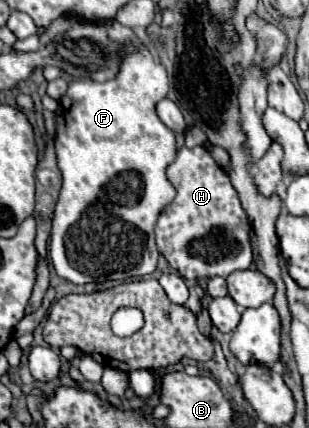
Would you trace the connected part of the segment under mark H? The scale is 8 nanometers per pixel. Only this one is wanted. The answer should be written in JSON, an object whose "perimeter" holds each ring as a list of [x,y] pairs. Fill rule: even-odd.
{"perimeter":[[[183,146],[177,152],[175,162],[167,168],[167,178],[175,186],[177,196],[175,200],[159,214],[159,220],[155,224],[155,238],[159,252],[167,258],[169,266],[175,268],[183,278],[195,280],[195,278],[215,278],[223,276],[227,278],[235,270],[247,270],[253,262],[253,248],[249,238],[249,220],[247,214],[239,202],[239,196],[225,174],[223,168],[215,164],[209,150],[205,146],[187,148]]]}

